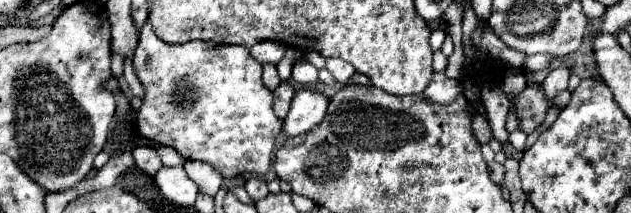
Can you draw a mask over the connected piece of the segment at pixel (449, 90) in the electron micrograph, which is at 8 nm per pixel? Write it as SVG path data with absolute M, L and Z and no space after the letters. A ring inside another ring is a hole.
M433 73L431 81L423 89L423 99L433 105L449 105L463 93L463 85L459 79L449 79L445 73Z

